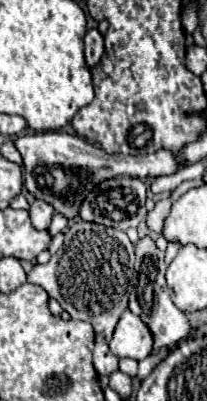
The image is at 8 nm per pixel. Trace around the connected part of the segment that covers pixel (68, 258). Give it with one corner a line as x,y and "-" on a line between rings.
70,223
64,229
64,247
46,265
34,265
28,273
28,283
40,285
50,297
54,297
70,317
82,317
92,323
96,333
94,345
94,367
98,375
110,375
118,371
118,357
110,351
110,335
128,307
130,281
124,265
132,265
134,245
128,235
120,229
98,225
98,223

